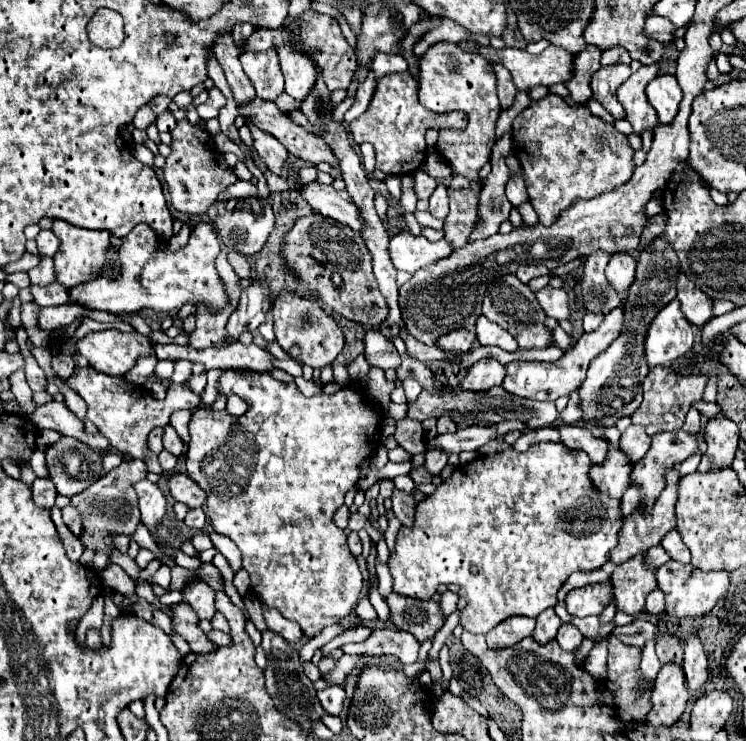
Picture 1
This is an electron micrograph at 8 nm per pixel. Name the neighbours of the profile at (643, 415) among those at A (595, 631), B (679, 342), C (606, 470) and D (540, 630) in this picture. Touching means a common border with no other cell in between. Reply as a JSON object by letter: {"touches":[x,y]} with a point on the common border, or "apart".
{"A":"apart","B":{"touches":[665,366]},"C":"apart","D":"apart"}

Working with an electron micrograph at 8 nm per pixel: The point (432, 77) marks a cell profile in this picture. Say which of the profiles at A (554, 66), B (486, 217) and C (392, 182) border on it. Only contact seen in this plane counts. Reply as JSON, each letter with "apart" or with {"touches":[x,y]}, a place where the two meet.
{"A":{"touches":[474,53]},"B":{"touches":[491,151]},"C":"apart"}

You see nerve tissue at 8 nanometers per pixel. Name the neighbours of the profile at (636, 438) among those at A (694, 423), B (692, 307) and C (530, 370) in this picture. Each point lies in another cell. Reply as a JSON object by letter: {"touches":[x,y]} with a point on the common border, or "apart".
{"A":"apart","B":"apart","C":"apart"}

